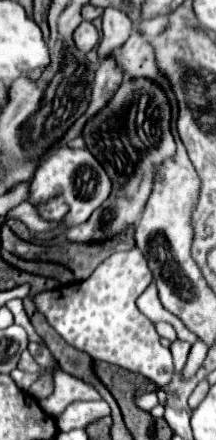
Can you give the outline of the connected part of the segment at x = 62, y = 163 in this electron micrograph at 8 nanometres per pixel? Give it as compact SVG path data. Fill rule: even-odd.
M60 148L58 152L50 154L42 166L38 166L32 188L30 188L30 198L28 202L44 202L54 196L64 196L66 204L70 206L70 212L66 218L62 218L66 224L82 224L90 218L90 214L102 206L102 202L110 196L112 182L102 168L102 164L86 150L86 148Z

